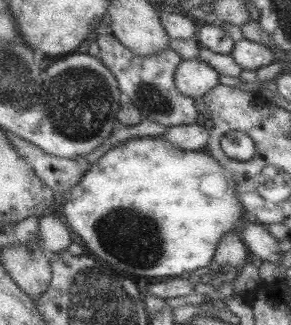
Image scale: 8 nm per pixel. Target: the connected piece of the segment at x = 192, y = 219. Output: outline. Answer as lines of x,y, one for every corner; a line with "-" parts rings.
134,136
130,139
117,143
116,146
110,148
102,156
83,172
80,181
72,189
69,190
70,195
66,198
66,203
62,205
62,213
66,219
66,225
70,227
80,241
84,243
84,247
104,259
109,265
116,265
120,271
128,273
128,275
138,275
138,277
168,277
177,278
182,273
188,273
206,267
211,262
215,254
218,242
222,240
222,236
228,232
238,231
239,224
243,219
245,209
239,202
238,196
235,194
235,183
232,174
223,165
220,165
214,158
211,158
204,149
202,150
185,150
181,147
172,145
168,140
154,136

